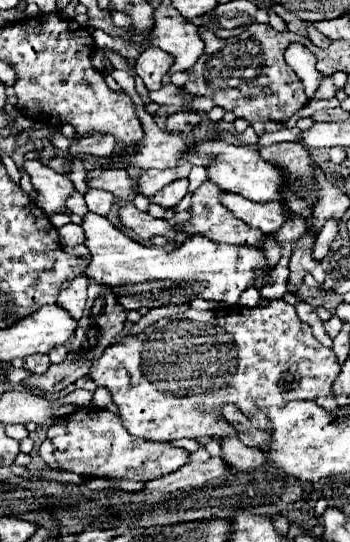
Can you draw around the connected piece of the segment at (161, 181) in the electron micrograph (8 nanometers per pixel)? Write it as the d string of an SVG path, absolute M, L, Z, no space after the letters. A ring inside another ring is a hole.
M184 162L182 166L176 166L176 168L164 168L164 170L144 170L138 178L138 192L144 194L144 196L154 196L154 192L158 192L160 188L164 188L166 184L170 184L172 180L178 180L178 178L186 178L192 170L192 164L190 162Z

